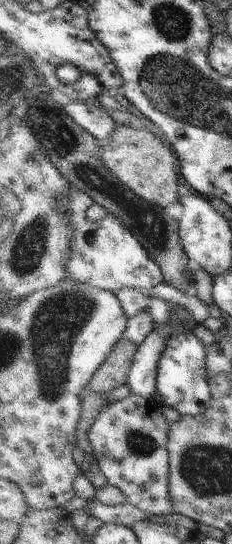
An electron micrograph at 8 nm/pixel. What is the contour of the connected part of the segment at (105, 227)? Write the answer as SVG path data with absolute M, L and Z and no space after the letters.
M73 185L71 210L75 212L73 218L75 218L77 232L75 232L75 254L67 270L69 279L87 282L91 286L113 290L115 293L127 287L149 292L165 281L162 266L159 266L157 260L151 256L147 247L143 246L138 235L121 222L121 218L117 218L108 210L109 214L101 221L93 222L89 218L89 208L93 203L90 194Z

